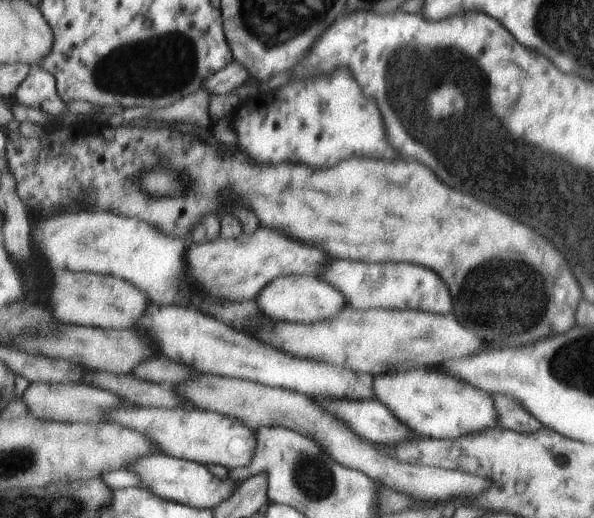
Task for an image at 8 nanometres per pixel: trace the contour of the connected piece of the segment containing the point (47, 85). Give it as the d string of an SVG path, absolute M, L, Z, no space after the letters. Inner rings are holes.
M34 64L30 76L19 86L16 101L50 114L64 114L68 103L59 91L59 79L50 70Z

